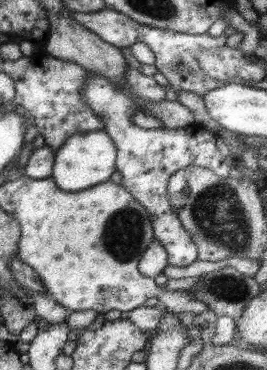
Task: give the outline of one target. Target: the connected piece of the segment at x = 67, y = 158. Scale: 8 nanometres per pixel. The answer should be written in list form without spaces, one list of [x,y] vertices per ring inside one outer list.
[[[92,131],[72,136],[55,154],[53,164],[52,180],[58,184],[59,189],[64,192],[78,192],[97,187],[107,183],[108,178],[116,172],[116,146],[112,138],[104,131]]]

